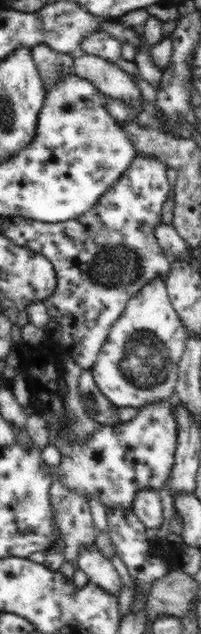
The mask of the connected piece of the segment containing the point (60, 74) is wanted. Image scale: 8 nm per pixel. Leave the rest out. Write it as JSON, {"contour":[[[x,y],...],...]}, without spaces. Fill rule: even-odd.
{"contour":[[[36,44],[31,52],[46,91],[64,77],[72,75],[73,55],[60,53],[46,44]]]}

